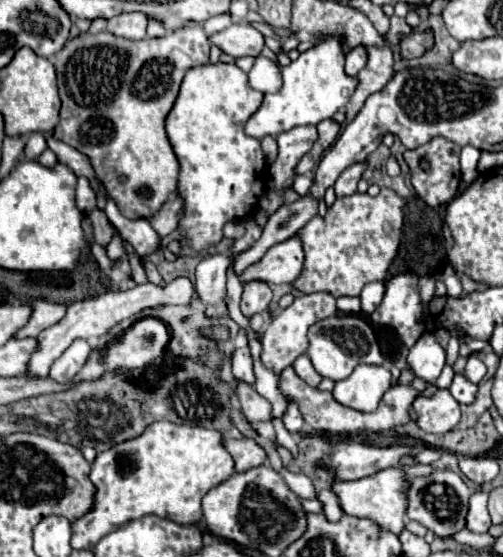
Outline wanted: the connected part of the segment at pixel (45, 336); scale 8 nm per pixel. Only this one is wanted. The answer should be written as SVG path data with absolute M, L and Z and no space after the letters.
M180 277L180 279L174 279L172 283L168 283L166 287L158 287L158 285L152 285L152 283L144 283L144 285L138 285L130 291L108 291L100 297L94 297L94 299L86 299L86 301L76 301L72 305L68 305L66 309L66 315L62 321L54 323L52 327L44 329L36 339L38 339L38 347L36 351L32 353L28 365L26 365L26 373L24 377L26 379L44 379L50 371L50 365L76 341L76 339L90 339L90 337L100 337L104 333L108 333L114 325L118 325L122 319L126 317L132 317L136 313L140 313L142 309L148 309L148 307L156 307L160 303L164 305L188 305L188 301L196 297L194 293L194 287L192 283L186 279L186 277Z

